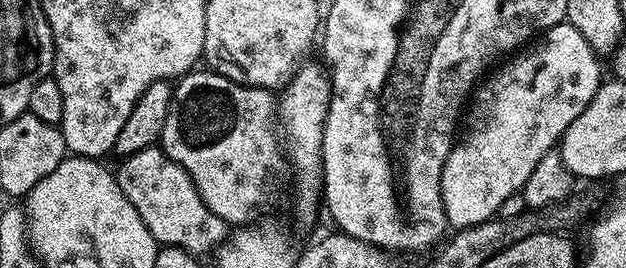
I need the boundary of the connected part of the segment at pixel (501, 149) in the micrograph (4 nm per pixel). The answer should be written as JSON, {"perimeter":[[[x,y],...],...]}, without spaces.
{"perimeter":[[[558,22],[545,31],[542,38],[543,43],[536,50],[524,49],[507,60],[512,62],[504,61],[498,67],[499,74],[493,75],[491,79],[488,77],[470,99],[471,119],[467,122],[467,135],[464,138],[462,135],[461,140],[451,147],[449,160],[445,160],[441,174],[441,196],[448,227],[479,225],[496,217],[502,202],[522,191],[525,180],[529,180],[529,175],[533,168],[537,168],[541,156],[552,153],[558,147],[569,124],[573,124],[573,120],[577,120],[577,116],[585,112],[589,100],[593,100],[599,90],[600,55],[596,54],[589,40],[585,40],[585,36],[581,36],[581,32],[573,28],[571,22]]]}

